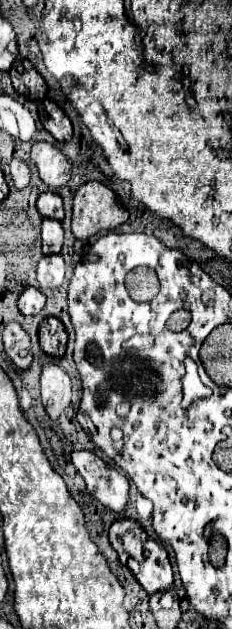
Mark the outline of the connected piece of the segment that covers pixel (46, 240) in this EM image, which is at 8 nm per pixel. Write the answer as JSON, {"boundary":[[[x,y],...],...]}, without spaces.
{"boundary":[[[45,218],[41,222],[41,248],[43,254],[59,254],[63,246],[63,228],[61,222]]]}

